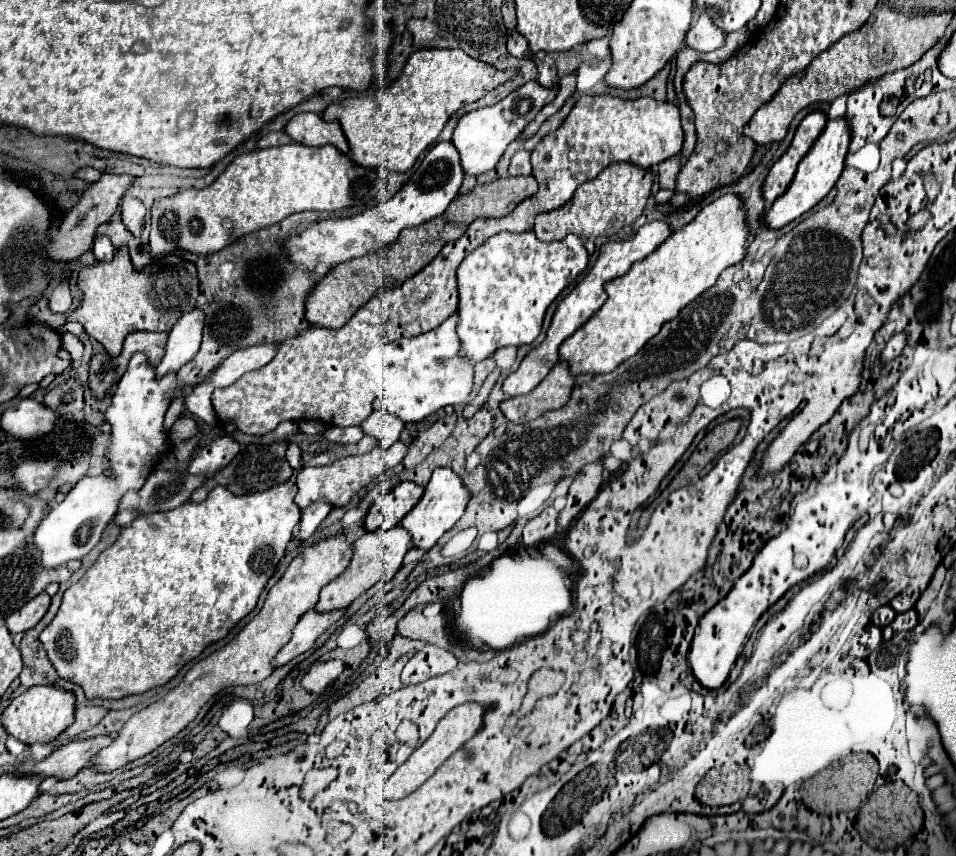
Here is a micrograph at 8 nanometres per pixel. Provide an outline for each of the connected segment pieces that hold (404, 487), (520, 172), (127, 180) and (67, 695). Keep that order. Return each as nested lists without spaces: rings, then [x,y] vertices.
[[[401,482],[393,490],[381,494],[365,518],[367,530],[389,530],[395,528],[403,516],[421,500],[423,486],[415,482]]]
[[[527,150],[515,152],[515,156],[511,158],[511,164],[509,164],[509,176],[529,176],[531,174],[529,156],[531,154]]]
[[[103,174],[95,184],[91,184],[83,192],[83,196],[75,204],[75,208],[65,216],[65,220],[59,224],[59,228],[51,234],[51,246],[47,248],[47,254],[53,260],[73,262],[81,254],[91,250],[97,226],[101,226],[103,222],[107,222],[115,214],[119,200],[125,194],[125,190],[131,186],[131,182],[133,182],[133,176],[127,176],[127,174],[119,174],[119,176],[117,174]]]
[[[33,686],[11,700],[11,704],[1,714],[1,724],[9,736],[31,746],[35,742],[49,742],[57,738],[61,732],[65,732],[73,724],[73,712],[75,712],[73,692],[67,692],[59,686]]]

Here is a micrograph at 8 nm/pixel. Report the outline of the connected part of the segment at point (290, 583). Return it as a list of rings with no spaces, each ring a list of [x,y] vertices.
[[[339,532],[337,536],[325,538],[317,544],[311,544],[299,552],[299,556],[293,558],[281,580],[269,590],[265,606],[261,608],[259,616],[255,616],[225,648],[213,652],[211,656],[199,660],[185,676],[183,680],[167,692],[167,696],[143,710],[139,710],[131,720],[123,726],[121,732],[117,732],[117,738],[95,756],[91,766],[97,766],[101,772],[117,770],[153,750],[157,750],[163,742],[179,734],[201,710],[201,706],[229,686],[239,684],[257,684],[263,682],[273,672],[273,660],[275,654],[287,644],[291,638],[293,626],[299,622],[299,618],[311,610],[317,604],[321,588],[339,576],[345,566],[349,564],[349,558],[353,554],[353,544],[349,542],[345,532]]]

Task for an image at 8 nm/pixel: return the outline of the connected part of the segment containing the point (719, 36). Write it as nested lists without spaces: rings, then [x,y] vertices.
[[[701,14],[687,32],[687,46],[699,52],[711,52],[725,44],[725,34],[711,22],[707,14]]]

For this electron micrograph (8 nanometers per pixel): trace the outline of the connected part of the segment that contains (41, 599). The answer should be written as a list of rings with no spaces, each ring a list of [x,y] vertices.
[[[45,592],[35,596],[35,600],[29,600],[21,610],[13,612],[7,618],[9,632],[17,634],[17,632],[27,632],[29,628],[33,628],[43,618],[43,614],[47,612],[49,604],[51,604],[51,598]]]

